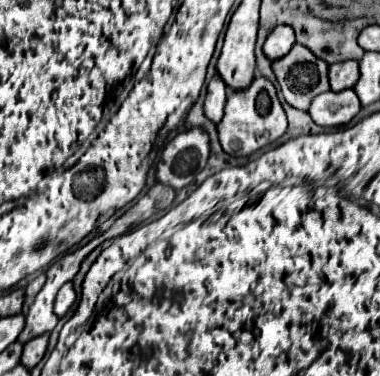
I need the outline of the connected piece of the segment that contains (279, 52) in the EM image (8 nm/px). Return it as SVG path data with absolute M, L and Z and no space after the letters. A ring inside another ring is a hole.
M279 25L279 27L275 27L269 33L269 37L265 41L265 55L271 61L275 61L275 59L287 55L289 49L293 47L293 43L295 43L295 31L293 31L293 27Z

